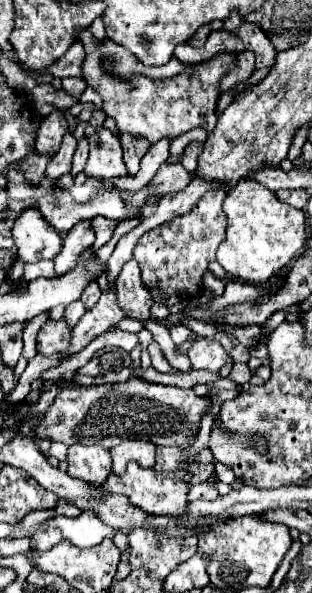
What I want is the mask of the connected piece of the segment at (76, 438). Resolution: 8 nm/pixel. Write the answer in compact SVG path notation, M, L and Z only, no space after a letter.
M130 377L124 383L104 383L104 385L90 385L90 387L66 387L62 389L54 403L42 415L40 427L36 429L38 437L50 441L62 441L66 445L82 443L82 445L102 445L104 449L114 447L126 439L140 439L150 441L154 445L180 445L184 441L192 441L198 435L200 417L206 413L208 399L198 397L192 389L168 387L148 383L138 377Z

